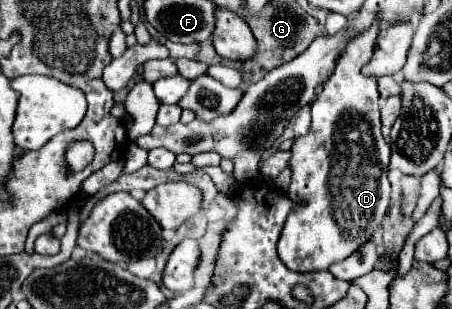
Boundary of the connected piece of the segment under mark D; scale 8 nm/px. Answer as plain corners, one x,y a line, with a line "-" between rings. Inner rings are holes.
376,19
366,31
358,33
346,43
344,53
336,59
332,75
324,83
324,91
312,103
310,131
304,137
298,137
290,149
292,157
288,161
288,167
292,171
292,183
288,189
288,197
296,205
292,205
290,215
284,223
278,241
278,255
292,271
306,273
328,270
332,263
350,257
374,237
376,227
382,223
388,211
390,147
380,133
380,95
376,89
376,77
362,73
362,67
372,59
378,31
380,29

